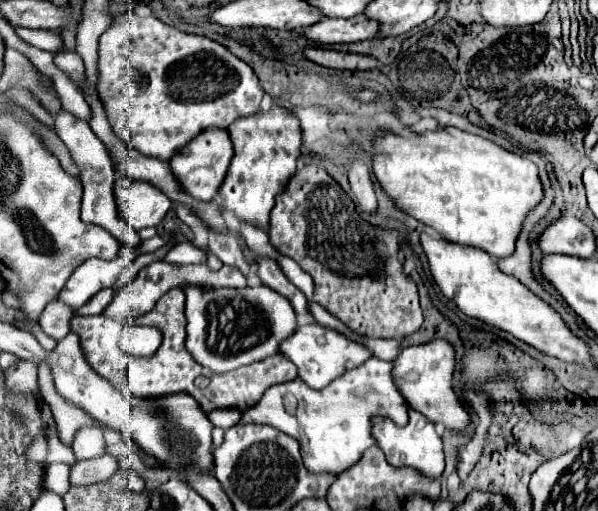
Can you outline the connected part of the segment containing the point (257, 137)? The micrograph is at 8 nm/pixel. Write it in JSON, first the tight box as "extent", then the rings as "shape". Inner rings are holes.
{"extent":[221,107,301,227],"shape":[[[273,107],[271,111],[257,111],[241,117],[227,127],[233,141],[233,161],[227,177],[221,185],[223,207],[231,209],[239,221],[247,221],[259,227],[267,227],[269,213],[275,205],[275,195],[283,191],[289,177],[297,169],[297,157],[301,155],[301,127],[293,111]]]}

